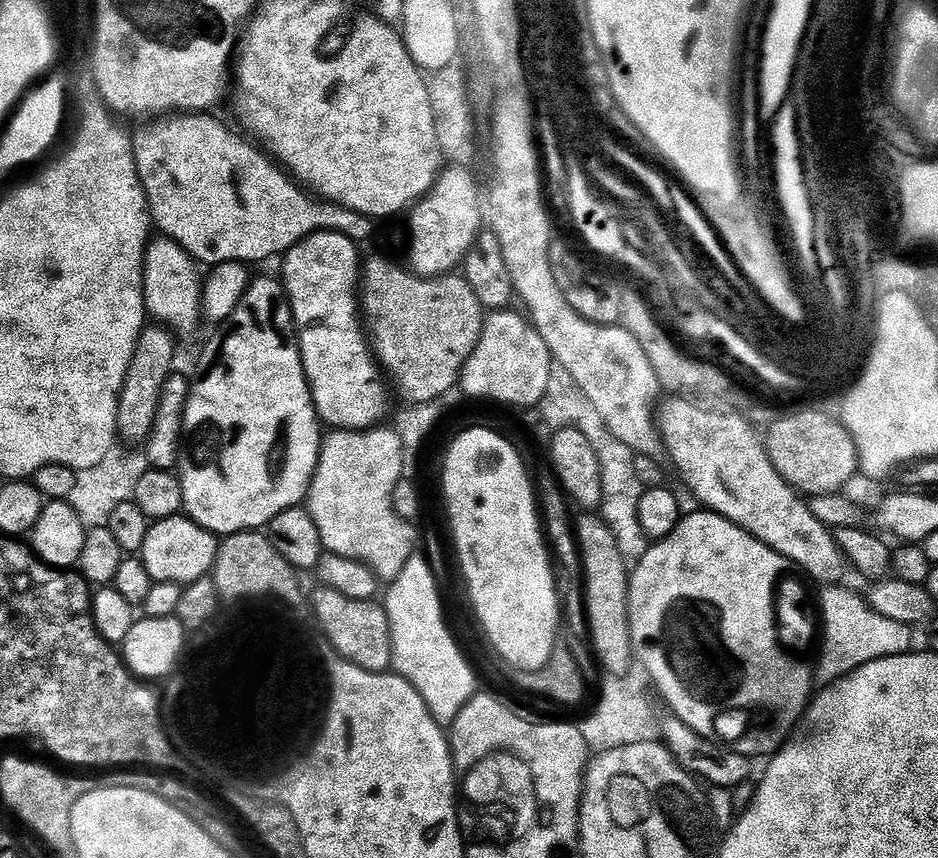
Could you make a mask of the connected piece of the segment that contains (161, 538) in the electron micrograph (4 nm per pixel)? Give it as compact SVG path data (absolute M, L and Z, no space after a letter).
M181 514L155 521L149 527L142 559L153 582L189 586L213 571L217 547L218 540L213 533L189 520L187 515Z

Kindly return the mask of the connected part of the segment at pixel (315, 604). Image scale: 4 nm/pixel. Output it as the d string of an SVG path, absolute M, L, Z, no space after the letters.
M320 586L317 589L316 593L311 593L310 607L316 623L334 646L337 656L346 658L367 672L387 673L392 668L392 635L383 603L375 599L346 598L346 594L333 588Z

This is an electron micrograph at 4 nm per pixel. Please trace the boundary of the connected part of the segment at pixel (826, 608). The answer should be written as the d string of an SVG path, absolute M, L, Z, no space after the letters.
M828 586L820 593L824 644L822 640L815 679L815 683L820 686L831 686L875 660L903 656L913 651L914 632L911 627L883 617L878 610L871 607L863 595L860 597L858 593L844 587Z

